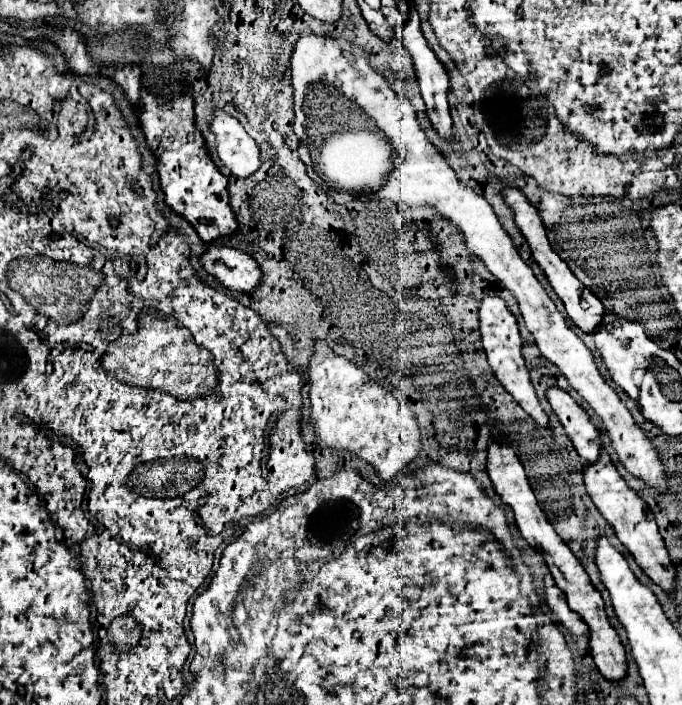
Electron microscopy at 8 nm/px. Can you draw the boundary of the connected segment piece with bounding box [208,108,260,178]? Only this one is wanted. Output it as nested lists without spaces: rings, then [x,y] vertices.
[[[214,108],[214,116],[208,124],[210,132],[216,138],[216,154],[234,176],[250,176],[260,166],[260,148],[244,132],[242,124],[226,114],[222,108]]]

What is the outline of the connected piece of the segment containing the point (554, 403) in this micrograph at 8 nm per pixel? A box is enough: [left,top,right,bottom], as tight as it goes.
[546,386,600,462]

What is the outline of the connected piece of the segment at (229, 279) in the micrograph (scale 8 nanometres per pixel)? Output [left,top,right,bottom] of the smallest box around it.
[200,240,262,292]

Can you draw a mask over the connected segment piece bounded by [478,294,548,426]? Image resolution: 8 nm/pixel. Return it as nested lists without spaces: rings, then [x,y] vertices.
[[[488,294],[482,298],[480,302],[480,310],[478,310],[478,316],[480,316],[480,336],[482,336],[482,346],[484,346],[484,352],[488,356],[488,364],[492,366],[498,382],[514,396],[514,400],[540,424],[540,426],[548,426],[548,416],[546,412],[542,410],[538,398],[536,398],[536,392],[530,384],[530,376],[528,376],[528,370],[524,366],[524,358],[520,354],[520,348],[522,348],[522,340],[520,340],[520,334],[518,334],[518,324],[516,324],[516,318],[514,314],[506,308],[504,300],[496,294]]]

